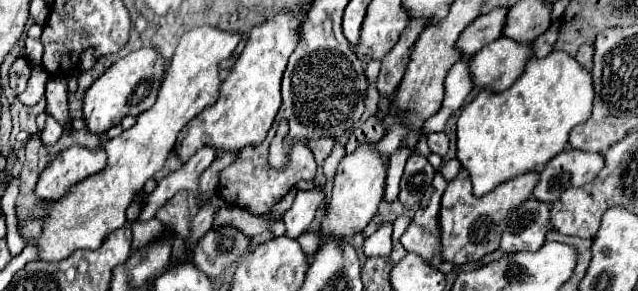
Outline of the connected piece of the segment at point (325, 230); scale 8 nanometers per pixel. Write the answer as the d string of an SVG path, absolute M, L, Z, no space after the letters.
M364 141L356 147L354 153L344 155L344 159L338 165L336 177L334 177L334 189L332 199L326 211L326 217L322 221L320 235L328 237L350 237L352 233L364 231L368 221L376 215L378 205L384 197L386 187L386 173L388 173L388 157L384 157L376 147L374 141Z

